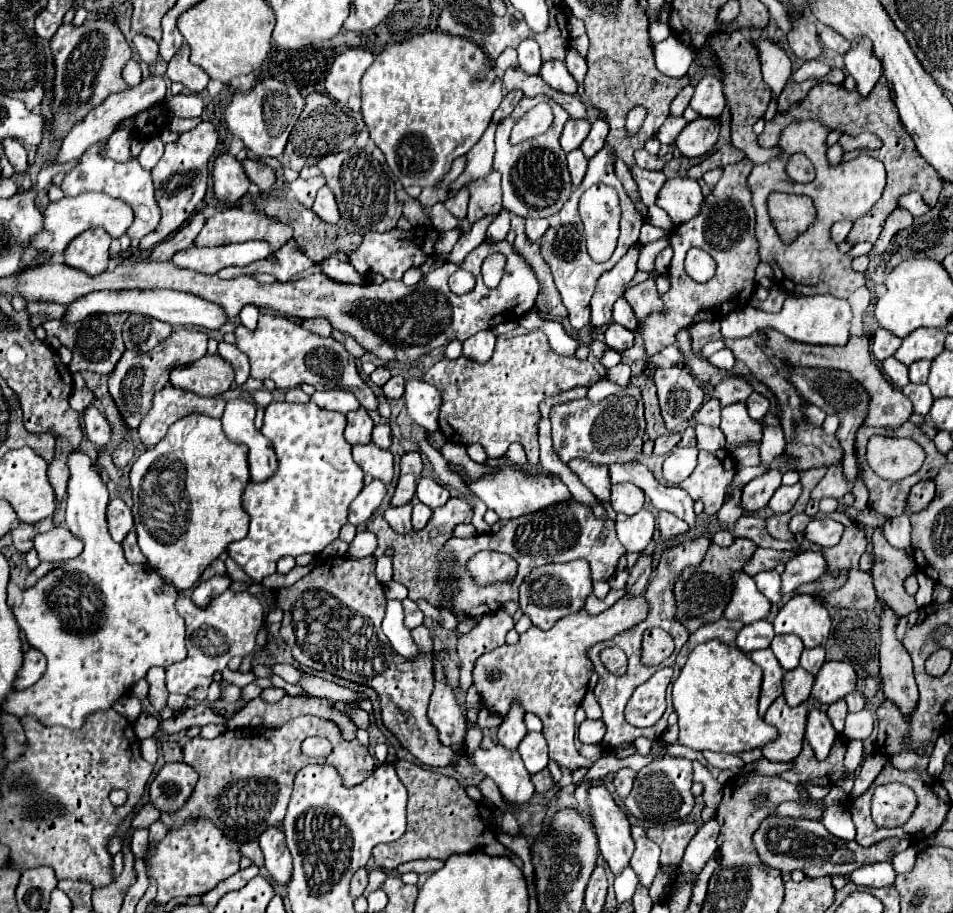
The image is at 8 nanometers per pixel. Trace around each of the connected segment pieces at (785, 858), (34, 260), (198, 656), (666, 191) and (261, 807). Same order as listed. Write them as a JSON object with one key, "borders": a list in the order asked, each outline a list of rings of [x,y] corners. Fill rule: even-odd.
{"borders":[[[[768,816],[752,836],[760,862],[782,872],[792,872],[800,868],[806,876],[826,876],[826,874],[852,874],[856,868],[874,862],[892,862],[896,852],[902,852],[910,846],[910,840],[888,838],[870,848],[858,846],[854,840],[840,840],[832,836],[818,820],[806,818],[784,818],[784,816]],[[772,840],[772,850],[770,850]]],[[[92,192],[92,194],[86,194],[86,196],[76,196],[76,198],[62,198],[60,202],[50,202],[46,212],[44,212],[44,232],[40,232],[40,236],[36,236],[32,240],[32,246],[28,250],[28,256],[24,256],[24,260],[28,260],[28,266],[42,264],[52,254],[64,252],[64,248],[72,242],[72,238],[76,238],[84,230],[98,228],[98,226],[102,226],[114,240],[118,240],[130,228],[132,218],[134,218],[132,208],[124,200],[110,198],[108,194],[102,194],[102,192]],[[38,248],[44,248],[46,254],[40,256],[36,252]]],[[[232,592],[216,596],[204,610],[194,606],[188,596],[178,596],[178,614],[186,620],[186,648],[188,656],[166,668],[166,688],[174,694],[188,694],[200,688],[200,700],[214,672],[222,672],[234,656],[248,656],[256,646],[256,632],[264,622],[264,608],[256,596],[250,592]]],[[[680,176],[680,178],[672,178],[664,184],[664,188],[658,194],[656,204],[662,210],[666,210],[668,216],[672,218],[672,222],[678,226],[700,214],[704,196],[702,196],[700,184],[696,180],[688,180],[688,178]]],[[[310,714],[286,722],[282,728],[226,730],[214,740],[196,736],[184,744],[182,752],[184,762],[200,774],[200,780],[188,800],[188,806],[180,808],[180,812],[174,814],[162,814],[162,822],[170,830],[178,830],[190,820],[210,820],[238,844],[258,840],[258,836],[266,828],[282,826],[292,794],[294,774],[306,764],[332,764],[348,788],[360,784],[374,770],[374,758],[366,748],[360,746],[358,740],[346,742],[340,728],[332,720]],[[308,736],[326,736],[334,746],[332,754],[322,760],[304,756],[300,752],[300,744]]]]}

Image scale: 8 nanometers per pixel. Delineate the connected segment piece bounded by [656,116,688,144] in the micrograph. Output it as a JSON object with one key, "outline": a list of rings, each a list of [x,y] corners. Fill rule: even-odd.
{"outline":[[[668,116],[666,122],[662,124],[662,128],[658,130],[656,138],[658,138],[662,144],[672,144],[672,142],[676,140],[676,136],[684,130],[686,124],[688,124],[688,122],[686,122],[682,116],[680,116],[680,118],[672,118],[672,116]]]}

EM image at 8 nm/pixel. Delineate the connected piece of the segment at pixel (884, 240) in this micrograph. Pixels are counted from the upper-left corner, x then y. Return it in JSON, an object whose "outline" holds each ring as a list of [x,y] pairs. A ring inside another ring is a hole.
{"outline":[[[896,208],[896,210],[886,218],[884,228],[882,228],[882,234],[880,234],[878,240],[872,244],[872,252],[880,256],[880,254],[886,250],[886,246],[890,244],[892,236],[894,236],[898,230],[902,230],[902,228],[908,228],[908,226],[912,224],[912,220],[914,220],[914,218],[912,218],[912,214],[910,214],[908,210]]]}

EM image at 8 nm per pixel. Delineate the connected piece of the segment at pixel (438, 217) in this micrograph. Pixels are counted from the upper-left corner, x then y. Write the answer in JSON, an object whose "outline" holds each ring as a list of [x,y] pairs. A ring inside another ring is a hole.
{"outline":[[[440,202],[432,206],[429,218],[432,225],[440,232],[452,230],[456,226],[460,226],[464,232],[470,231],[470,225],[467,219],[458,220],[454,218],[454,216],[446,210],[444,204]]]}

